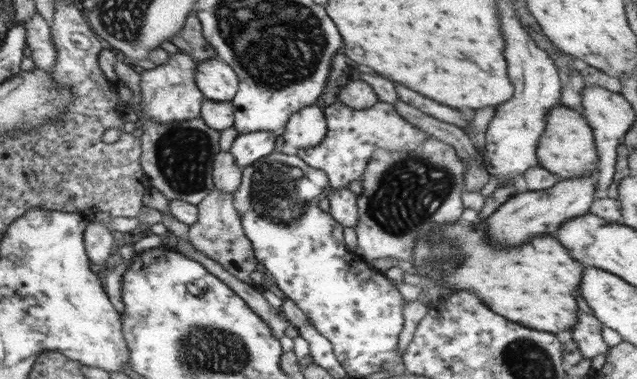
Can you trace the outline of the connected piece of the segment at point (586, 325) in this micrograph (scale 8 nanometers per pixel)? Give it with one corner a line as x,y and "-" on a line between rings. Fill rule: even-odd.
586,312
577,314
577,323
571,328
572,340
578,345
583,358
592,360
598,354
606,356
610,347
602,339
602,323

